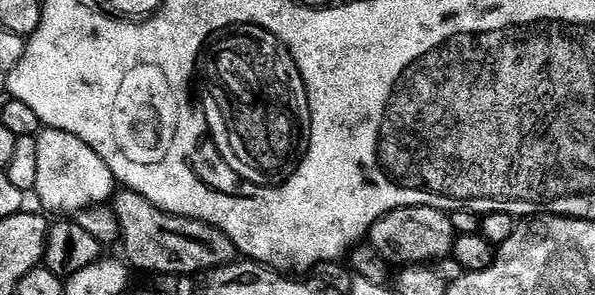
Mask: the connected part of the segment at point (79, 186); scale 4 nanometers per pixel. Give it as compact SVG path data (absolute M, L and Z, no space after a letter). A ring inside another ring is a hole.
M39 129L38 143L32 150L34 188L33 193L50 210L70 210L77 212L103 200L111 193L110 188L116 184L116 179L108 164L96 156L84 140L72 136L66 130ZM110 190L110 191L109 191Z

